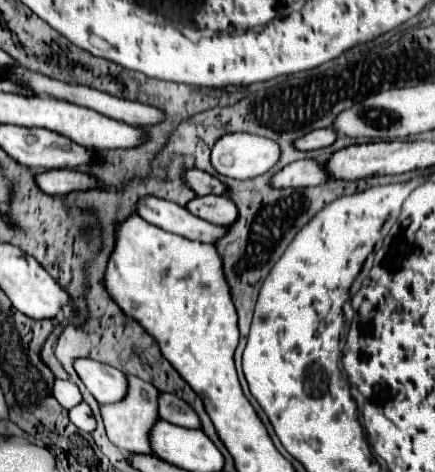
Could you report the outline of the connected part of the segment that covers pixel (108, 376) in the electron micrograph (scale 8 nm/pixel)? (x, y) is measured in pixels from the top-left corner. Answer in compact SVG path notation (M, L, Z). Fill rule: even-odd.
M89 358L75 360L75 370L99 404L119 402L127 396L127 376L121 370Z

